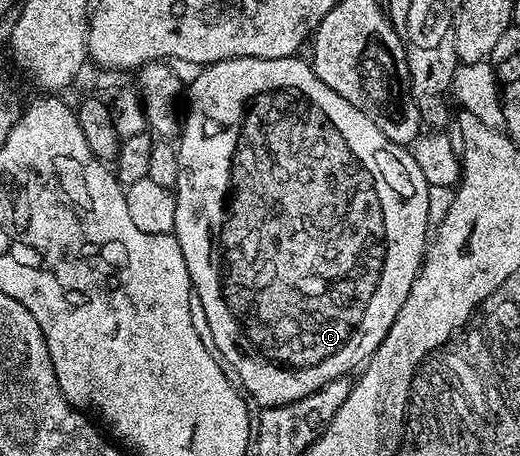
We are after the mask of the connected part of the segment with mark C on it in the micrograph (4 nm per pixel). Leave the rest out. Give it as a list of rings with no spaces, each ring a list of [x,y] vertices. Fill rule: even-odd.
[[[239,57],[238,59],[224,59],[218,63],[210,63],[200,68],[193,83],[188,84],[187,93],[188,91],[189,108],[186,111],[184,108],[183,126],[180,128],[179,142],[176,144],[179,177],[175,188],[177,200],[175,201],[175,225],[172,234],[177,236],[179,245],[183,249],[183,261],[187,261],[189,282],[192,290],[199,297],[199,301],[203,301],[203,310],[207,312],[207,325],[211,325],[211,337],[213,338],[212,346],[215,348],[216,354],[227,364],[228,370],[239,373],[239,381],[243,381],[245,386],[244,394],[248,398],[254,399],[261,408],[278,407],[287,405],[291,401],[299,401],[299,397],[307,397],[307,393],[315,393],[315,389],[323,389],[323,385],[327,385],[327,381],[346,378],[353,373],[349,371],[355,370],[354,372],[356,372],[362,364],[373,358],[383,337],[387,337],[403,301],[407,301],[407,293],[411,293],[411,285],[421,271],[421,265],[425,258],[427,236],[431,231],[427,207],[427,193],[430,185],[423,177],[423,169],[419,169],[419,165],[415,165],[415,157],[408,146],[391,141],[386,135],[380,134],[377,126],[363,112],[355,109],[355,105],[351,105],[351,101],[339,97],[339,93],[335,93],[335,89],[327,89],[327,85],[323,85],[323,81],[319,81],[319,77],[313,72],[312,66],[306,60],[304,63],[301,57],[287,59]]]

